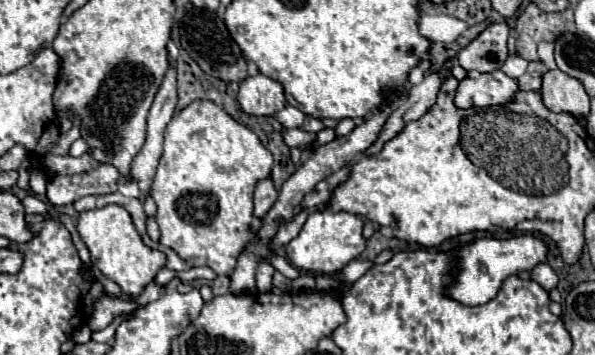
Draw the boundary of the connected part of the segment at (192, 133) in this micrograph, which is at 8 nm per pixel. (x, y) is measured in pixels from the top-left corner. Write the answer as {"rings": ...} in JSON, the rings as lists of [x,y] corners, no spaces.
{"rings":[[[212,100],[190,102],[166,126],[164,152],[150,188],[156,202],[160,244],[174,248],[188,266],[210,266],[218,276],[228,276],[238,262],[238,254],[242,254],[250,242],[258,240],[262,220],[254,218],[252,196],[256,182],[270,176],[270,168],[272,154],[258,142],[252,130],[234,122],[234,118]]]}

